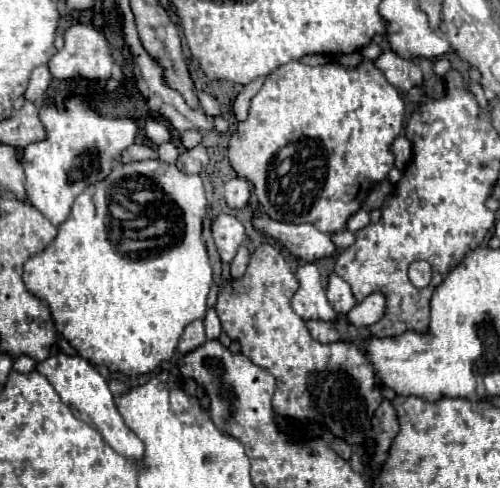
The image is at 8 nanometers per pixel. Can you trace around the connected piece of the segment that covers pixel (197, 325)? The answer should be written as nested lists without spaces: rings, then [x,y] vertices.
[[[194,320],[190,322],[190,326],[186,326],[180,342],[178,342],[178,352],[180,354],[186,354],[186,352],[192,352],[194,348],[202,346],[206,342],[206,334],[204,334],[204,324],[202,320]]]

